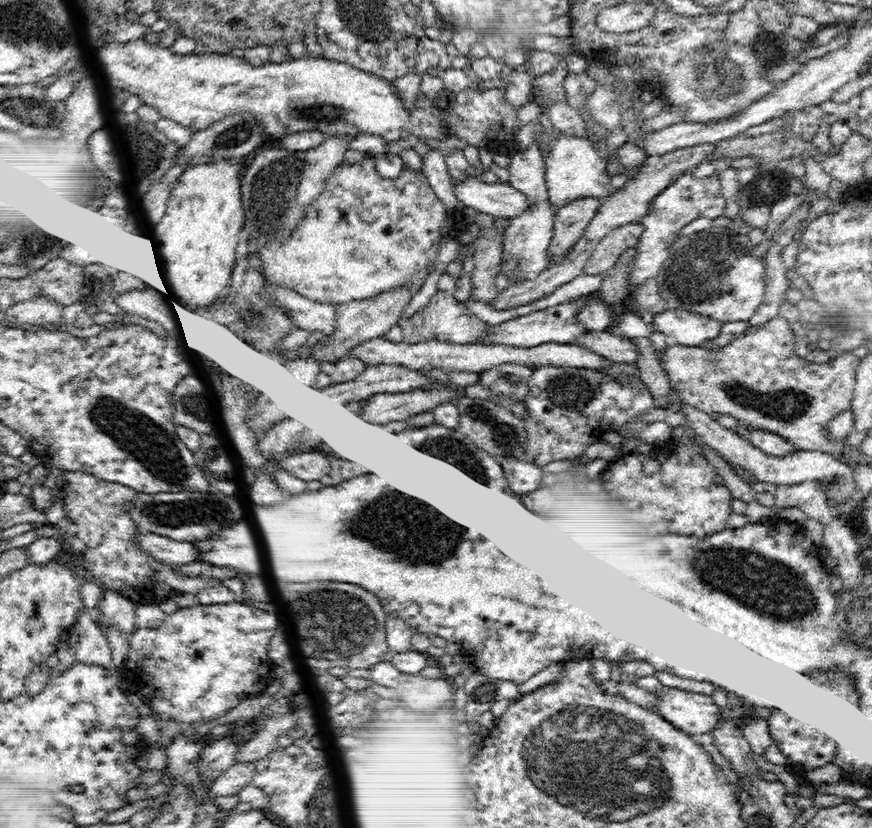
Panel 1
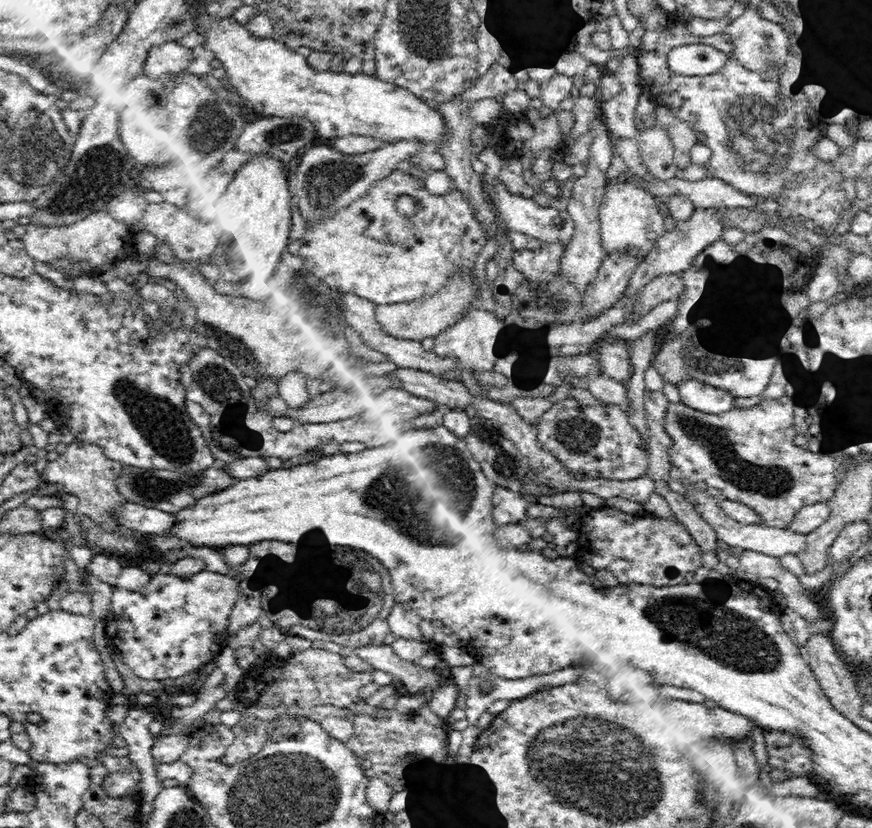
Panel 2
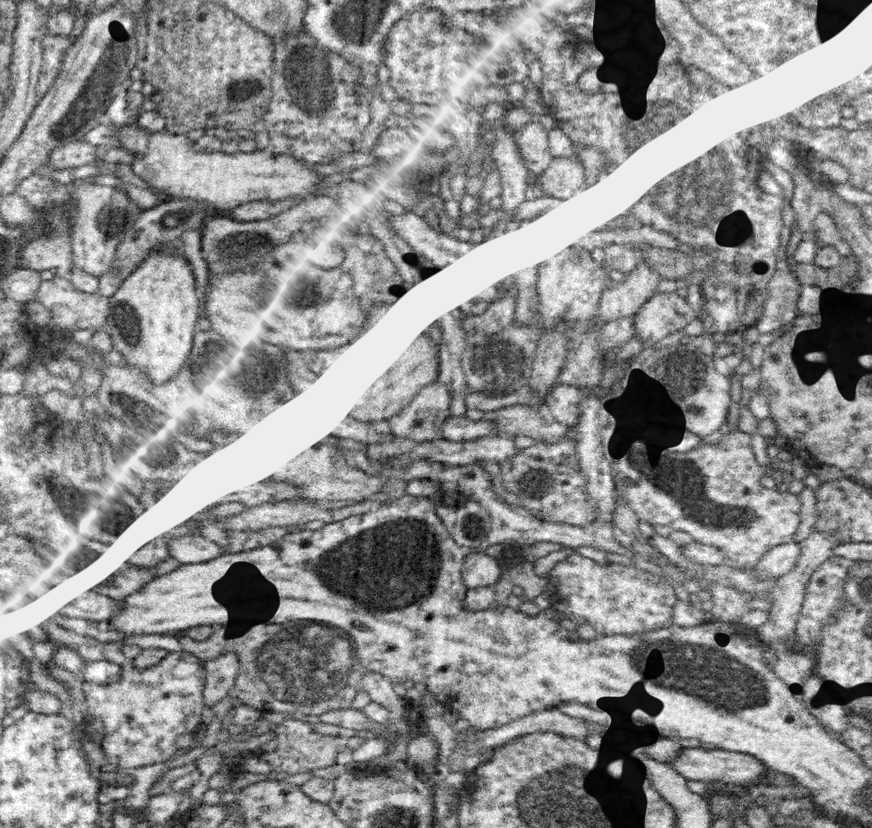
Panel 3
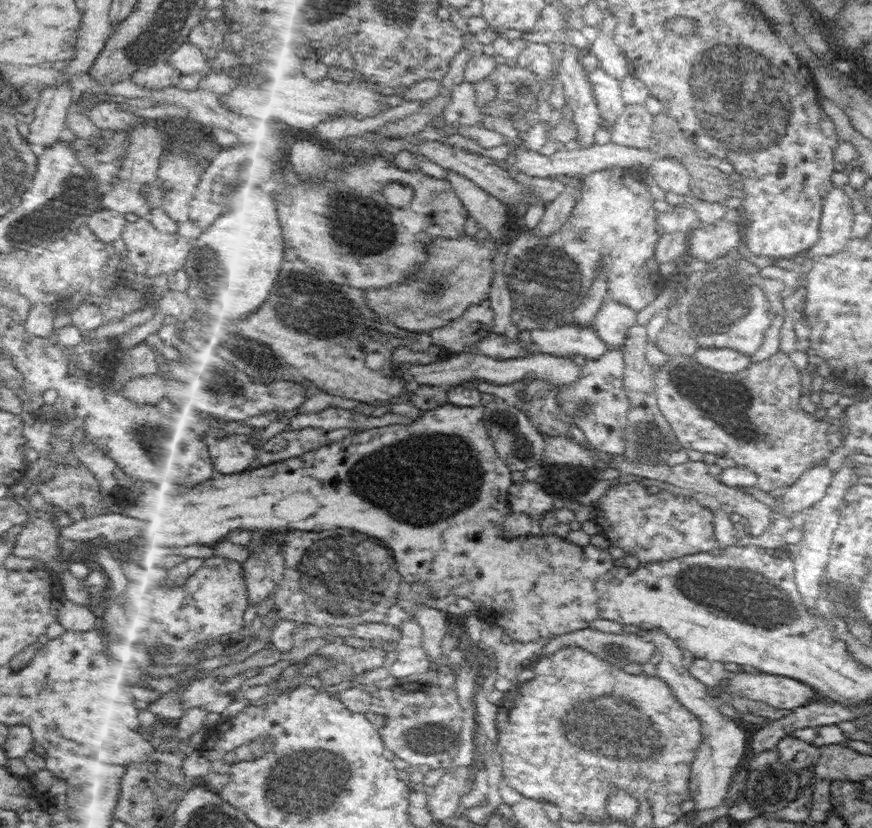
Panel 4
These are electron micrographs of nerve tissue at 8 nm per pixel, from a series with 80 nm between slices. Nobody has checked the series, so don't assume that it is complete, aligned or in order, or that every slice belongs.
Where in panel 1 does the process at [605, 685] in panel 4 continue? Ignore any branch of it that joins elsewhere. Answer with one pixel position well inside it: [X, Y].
[568, 772]

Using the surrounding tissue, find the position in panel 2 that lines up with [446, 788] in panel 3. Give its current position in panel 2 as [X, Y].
[464, 734]

